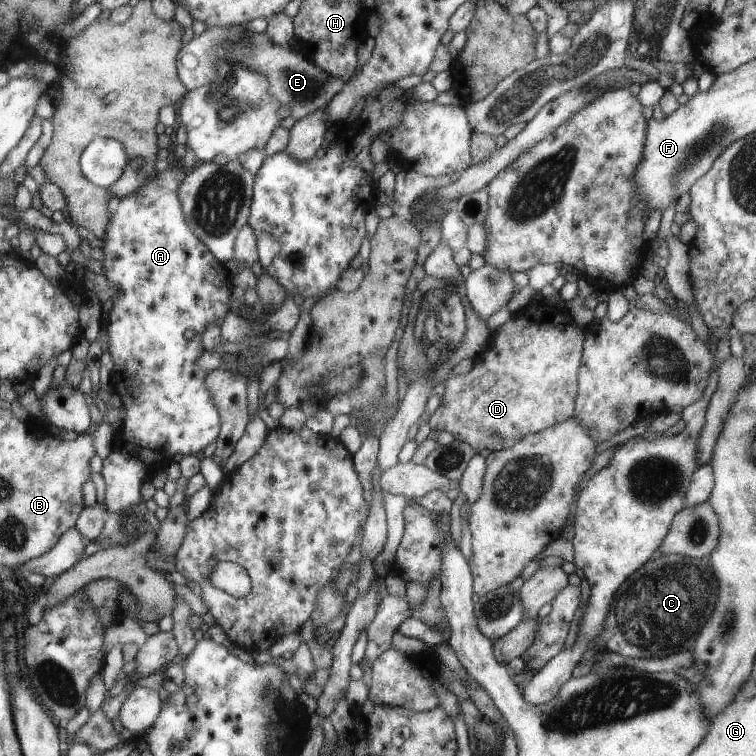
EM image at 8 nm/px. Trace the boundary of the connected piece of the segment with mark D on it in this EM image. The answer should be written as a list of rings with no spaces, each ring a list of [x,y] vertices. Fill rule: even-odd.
[[[529,302],[493,331],[489,346],[476,356],[469,372],[449,376],[443,382],[443,399],[427,419],[430,430],[445,430],[479,453],[485,448],[491,451],[509,448],[525,435],[562,423],[574,414],[584,339],[582,329],[565,310],[546,302]]]

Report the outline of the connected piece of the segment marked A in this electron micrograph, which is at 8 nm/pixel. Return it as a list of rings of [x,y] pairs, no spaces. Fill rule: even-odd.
[[[171,157],[163,170],[156,172],[152,177],[147,177],[136,191],[124,197],[114,197],[115,200],[111,200],[111,204],[106,204],[107,208],[111,208],[111,224],[106,224],[106,232],[100,238],[102,244],[100,263],[104,270],[102,275],[118,289],[118,295],[111,298],[112,307],[107,316],[106,344],[113,363],[110,371],[111,388],[115,394],[119,395],[124,407],[120,430],[113,435],[112,449],[102,459],[100,469],[105,486],[104,510],[107,512],[121,514],[121,511],[129,510],[130,506],[139,504],[139,496],[143,496],[143,484],[147,484],[147,481],[151,481],[152,477],[155,476],[156,472],[151,474],[151,468],[159,468],[159,466],[171,468],[171,461],[182,453],[187,454],[201,450],[205,454],[209,454],[213,448],[213,440],[219,434],[218,408],[205,384],[205,372],[208,370],[203,368],[203,352],[207,352],[207,344],[203,344],[203,332],[207,332],[207,328],[211,328],[211,322],[221,324],[222,320],[227,320],[227,316],[231,316],[231,300],[235,300],[235,272],[231,272],[231,264],[217,260],[214,253],[202,243],[202,240],[198,239],[198,236],[195,236],[195,233],[186,223],[179,200],[179,190],[188,170],[181,166],[180,161]]]

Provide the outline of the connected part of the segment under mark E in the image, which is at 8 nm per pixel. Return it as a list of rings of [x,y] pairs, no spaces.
[[[245,25],[205,28],[200,36],[192,37],[187,44],[179,48],[179,59],[184,53],[189,52],[197,60],[197,65],[193,69],[183,67],[178,61],[178,76],[188,91],[208,85],[217,76],[214,62],[218,58],[226,58],[225,61],[264,74],[268,78],[268,93],[272,99],[280,105],[288,106],[291,110],[290,115],[295,120],[319,107],[325,107],[331,97],[341,90],[342,80],[321,70],[309,56],[301,55],[298,50],[295,52],[291,47],[276,47],[264,32],[260,34],[245,32]]]

